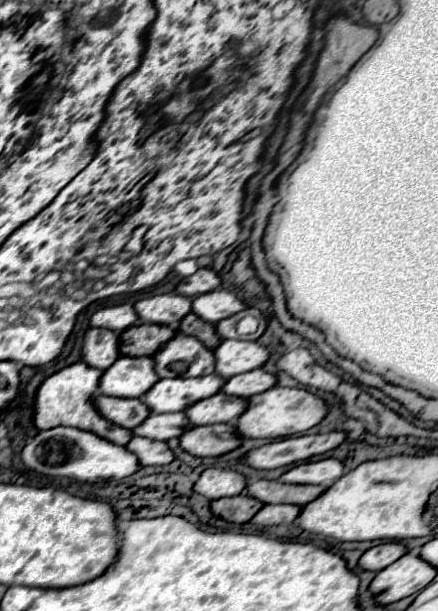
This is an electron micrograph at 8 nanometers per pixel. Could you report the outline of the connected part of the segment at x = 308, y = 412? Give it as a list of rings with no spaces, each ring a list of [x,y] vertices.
[[[271,387],[259,395],[253,395],[247,399],[247,409],[239,415],[235,429],[243,439],[277,439],[277,437],[289,437],[301,431],[307,431],[315,427],[323,417],[327,409],[325,403],[297,387]]]

